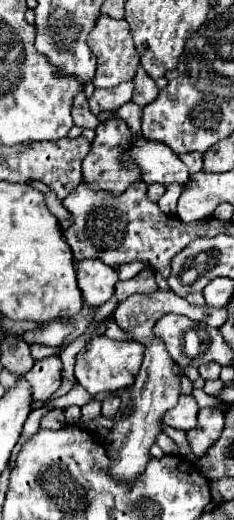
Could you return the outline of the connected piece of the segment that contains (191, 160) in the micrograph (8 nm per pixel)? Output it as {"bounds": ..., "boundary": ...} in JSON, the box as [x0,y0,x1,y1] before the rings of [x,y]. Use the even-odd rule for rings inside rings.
{"bounds":[180,152,202,175],"boundary":[[[196,152],[184,154],[184,156],[180,156],[180,158],[182,158],[182,162],[188,166],[190,175],[196,174],[196,172],[202,169],[202,156],[198,156]]]}

